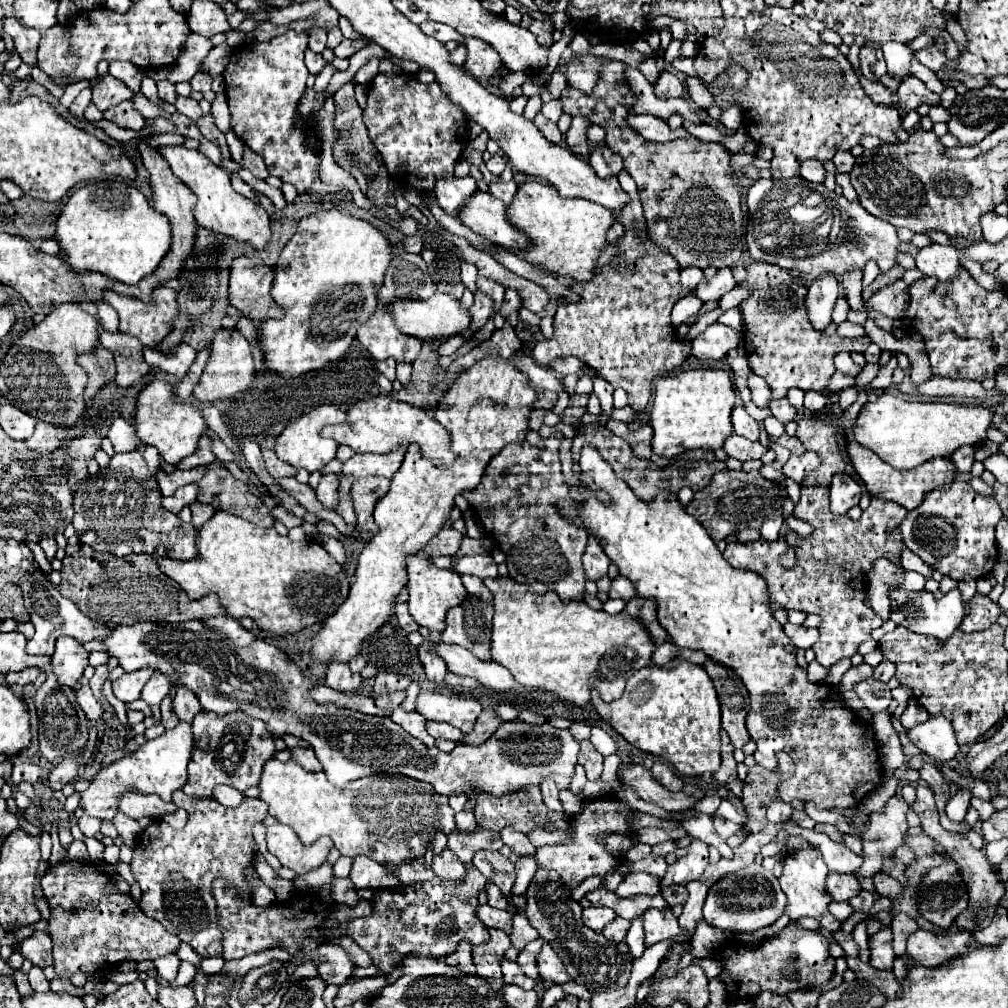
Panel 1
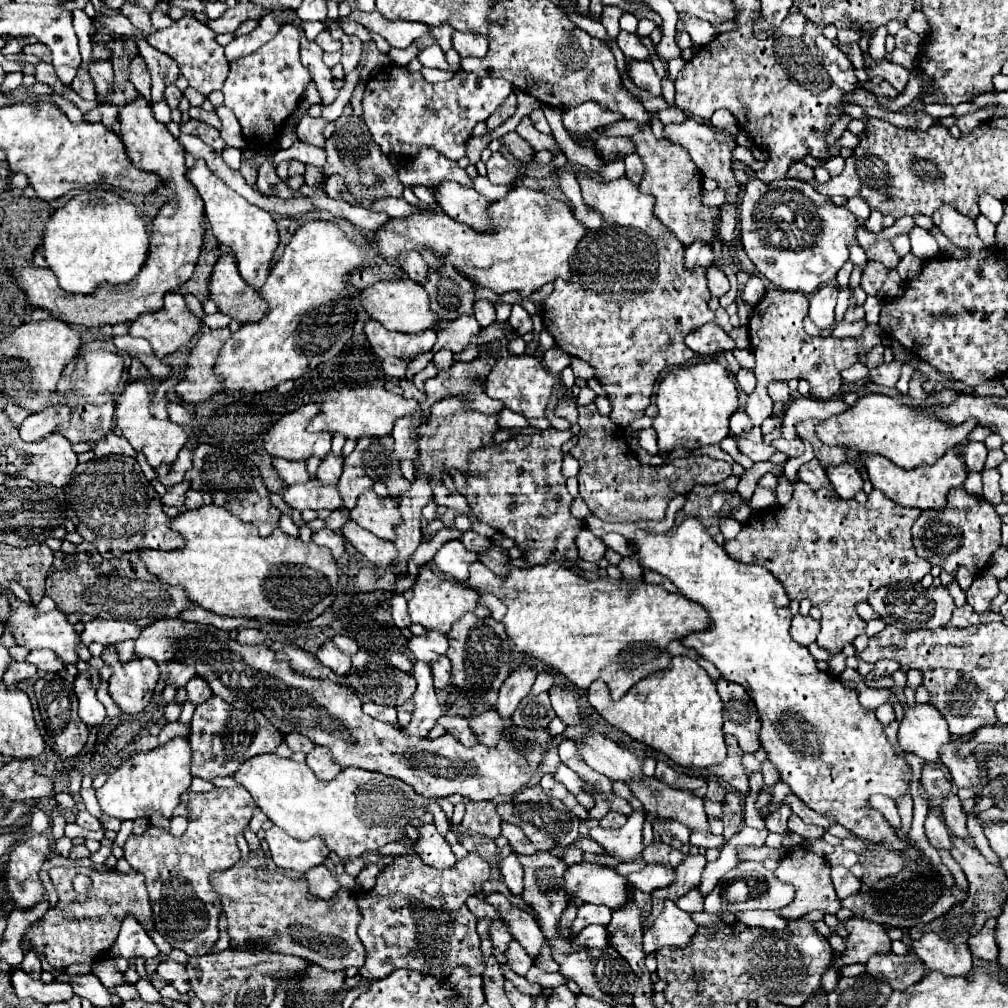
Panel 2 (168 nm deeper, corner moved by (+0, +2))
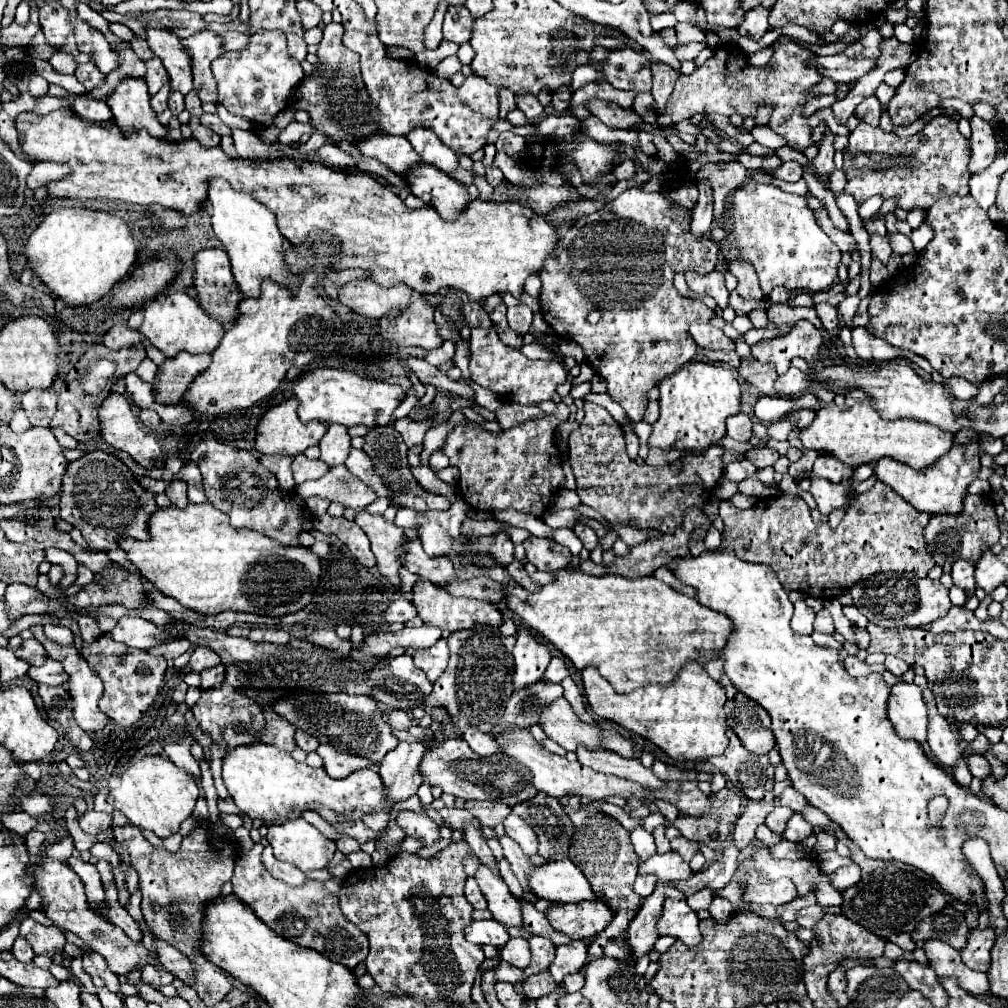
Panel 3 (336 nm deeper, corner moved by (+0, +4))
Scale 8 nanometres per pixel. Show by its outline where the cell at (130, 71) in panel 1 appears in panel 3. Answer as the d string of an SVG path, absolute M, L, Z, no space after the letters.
M157 56L145 60L145 66L147 66L145 82L149 86L149 94L155 94L165 82L169 82L169 76L167 76L167 72L163 68L163 62Z

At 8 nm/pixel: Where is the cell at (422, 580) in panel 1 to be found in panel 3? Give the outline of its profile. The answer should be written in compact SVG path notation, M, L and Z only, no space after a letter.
M417 580L417 584L413 586L413 606L417 608L419 618L429 624L429 626L437 626L445 632L457 632L457 630L465 630L471 628L475 624L489 624L489 626L499 626L503 622L501 612L495 604L491 602L481 602L475 598L457 598L453 594L449 594L447 590L435 586L429 580Z

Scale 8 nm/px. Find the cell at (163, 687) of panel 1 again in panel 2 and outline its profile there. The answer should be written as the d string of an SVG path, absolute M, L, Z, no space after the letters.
M167 662L167 664L163 664L161 668L169 672L167 684L173 682L173 684L177 684L179 688L185 686L185 684L197 674L197 672L193 670L193 666L189 666L189 664L181 664L181 662Z

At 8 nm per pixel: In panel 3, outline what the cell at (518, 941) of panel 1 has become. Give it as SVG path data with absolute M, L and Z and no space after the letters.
M483 920L483 922L471 922L467 928L465 928L465 938L469 942L475 942L475 944L491 944L491 946L505 946L505 942L509 940L509 934L505 930L505 926L501 926L499 922L495 920Z

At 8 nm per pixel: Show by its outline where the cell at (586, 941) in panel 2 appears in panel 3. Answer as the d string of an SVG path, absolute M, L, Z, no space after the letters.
M573 940L569 944L557 946L555 960L549 968L555 982L561 984L567 974L575 974L581 970L581 966L587 962L587 946L589 944L585 944L585 940Z

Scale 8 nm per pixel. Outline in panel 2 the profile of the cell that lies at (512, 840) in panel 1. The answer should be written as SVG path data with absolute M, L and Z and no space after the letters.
M501 822L501 834L509 840L509 846L515 854L525 854L525 856L531 856L535 854L535 846L531 844L531 840L523 834L523 830L515 824L509 824L509 822Z

